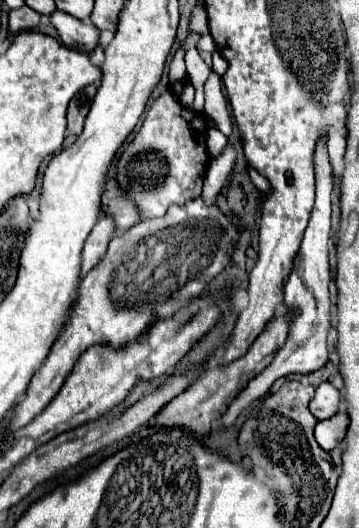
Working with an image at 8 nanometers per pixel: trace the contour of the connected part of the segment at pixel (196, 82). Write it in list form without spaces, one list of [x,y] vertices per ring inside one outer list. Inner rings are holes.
[[[190,48],[186,50],[186,70],[188,70],[188,78],[196,90],[196,96],[194,96],[194,112],[202,112],[204,110],[204,82],[208,78],[208,74],[212,72],[204,60],[200,58],[198,50],[196,48]]]

